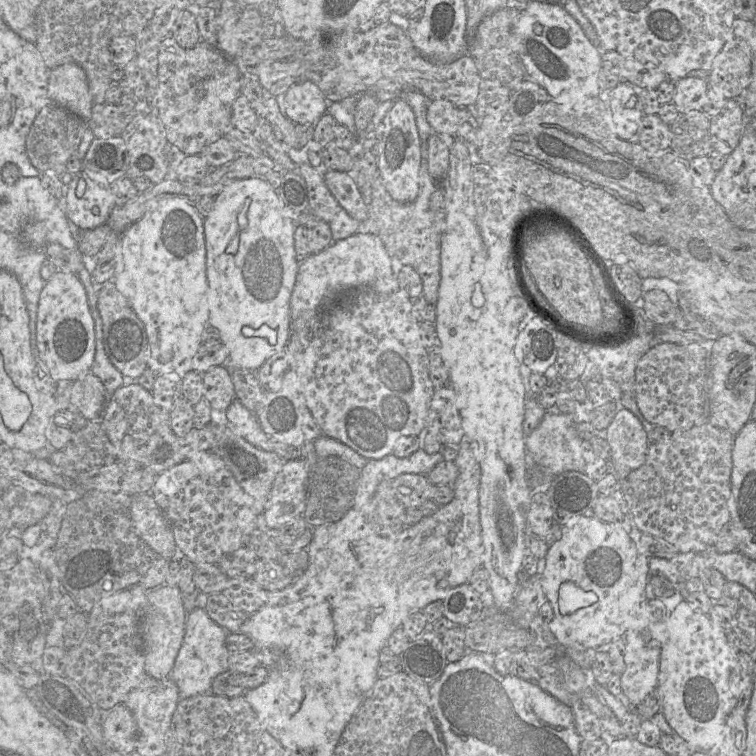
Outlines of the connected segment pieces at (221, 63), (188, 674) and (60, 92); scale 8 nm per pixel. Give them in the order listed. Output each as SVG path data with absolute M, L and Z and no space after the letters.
M167 36L159 45L157 84L155 94L148 101L163 127L168 143L184 155L199 155L208 145L225 137L232 127L231 114L234 101L241 95L241 73L234 61L217 49L217 45L199 41L192 48L182 48L172 36Z
M196 607L188 613L183 641L169 675L169 678L177 685L181 698L210 693L214 678L229 670L228 659L230 652L226 647L227 635L228 632L215 623L204 608Z
M65 63L49 71L48 97L84 122L92 114L92 99L86 74L81 66Z

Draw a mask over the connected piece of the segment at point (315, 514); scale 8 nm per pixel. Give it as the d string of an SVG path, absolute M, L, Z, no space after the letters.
M313 441L306 442L297 449L297 458L310 466L302 515L308 526L316 528L340 520L354 504L361 469L338 456L318 458Z

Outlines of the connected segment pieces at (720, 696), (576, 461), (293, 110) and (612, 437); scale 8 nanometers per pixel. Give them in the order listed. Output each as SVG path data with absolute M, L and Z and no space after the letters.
M685 600L669 613L667 631L656 687L661 713L673 731L690 747L708 752L721 740L727 716L737 704L740 663L726 640L724 630Z
M547 412L540 425L526 437L526 448L532 463L555 476L565 471L585 471L582 442L570 415Z
M312 81L292 85L282 97L283 114L294 124L315 126L328 113L329 103Z
M619 408L605 430L605 439L611 449L610 468L619 481L644 464L650 444L641 421L628 409Z

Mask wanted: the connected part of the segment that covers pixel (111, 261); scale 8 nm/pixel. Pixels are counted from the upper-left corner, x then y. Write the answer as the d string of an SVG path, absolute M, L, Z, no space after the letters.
M107 224L77 233L78 250L85 256L83 264L97 285L115 275L116 247L120 236L121 233L113 231Z

